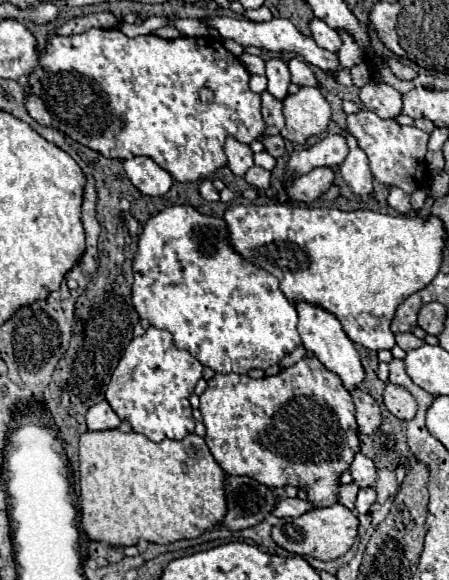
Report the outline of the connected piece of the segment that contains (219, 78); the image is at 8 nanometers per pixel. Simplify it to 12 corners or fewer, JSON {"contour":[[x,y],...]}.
{"contour":[[54,36],[42,126],[174,180],[262,138],[250,74],[212,36]]}

